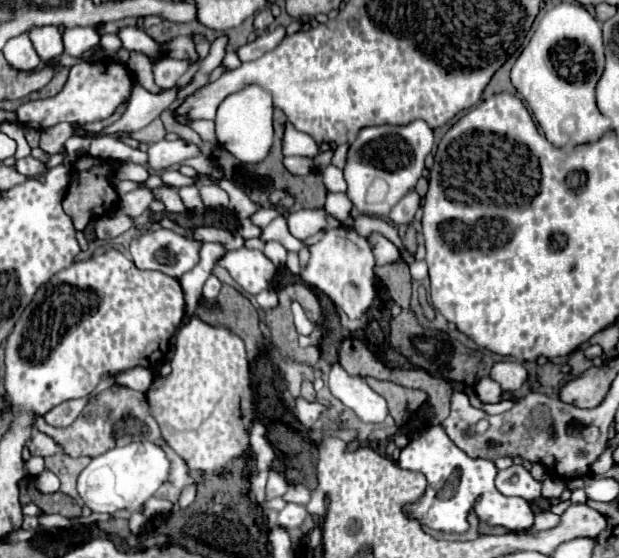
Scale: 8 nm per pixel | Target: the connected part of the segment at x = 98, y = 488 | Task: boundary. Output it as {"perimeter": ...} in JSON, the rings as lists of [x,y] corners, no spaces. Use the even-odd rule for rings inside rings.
{"perimeter":[[[148,440],[132,442],[92,458],[92,462],[82,470],[78,478],[78,492],[92,512],[108,512],[108,514],[114,514],[118,510],[136,512],[162,486],[162,482],[166,482],[168,472],[170,460],[162,446]]]}

